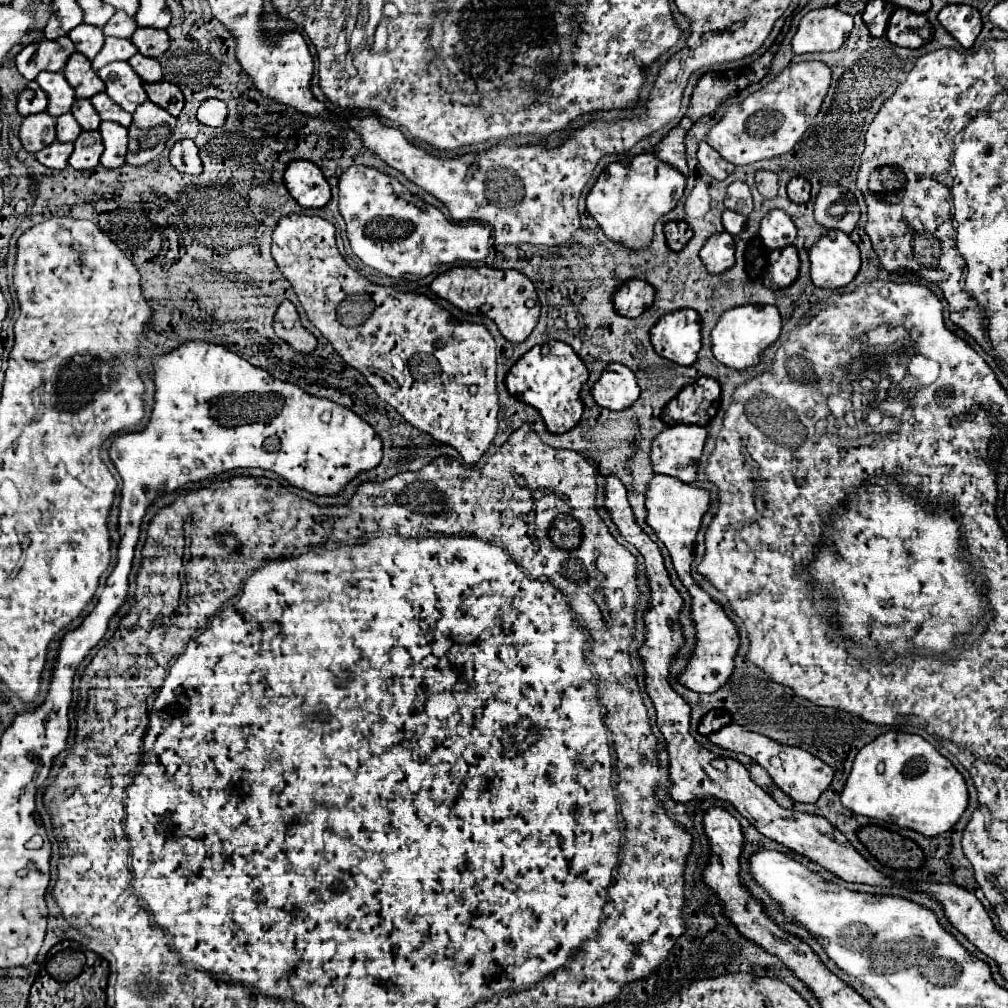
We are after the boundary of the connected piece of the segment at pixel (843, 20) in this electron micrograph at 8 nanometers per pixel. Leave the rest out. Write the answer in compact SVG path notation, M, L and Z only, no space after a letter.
M835 7L809 11L793 37L793 53L829 53L841 49L853 29L853 17Z

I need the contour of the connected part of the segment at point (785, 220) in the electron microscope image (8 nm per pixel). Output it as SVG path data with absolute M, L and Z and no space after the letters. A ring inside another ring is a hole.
M773 209L761 221L761 237L769 249L783 249L797 239L797 227L785 211Z

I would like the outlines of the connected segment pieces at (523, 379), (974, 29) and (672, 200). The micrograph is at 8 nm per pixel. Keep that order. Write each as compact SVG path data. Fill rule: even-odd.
M551 341L549 353L541 351L541 345L535 345L527 355L523 355L507 373L505 385L513 397L521 397L519 401L527 401L541 411L541 417L551 433L565 433L573 429L583 415L581 387L589 379L589 371L583 365L581 357L573 353L571 345L563 341Z
M947 5L939 13L941 25L965 47L971 49L977 35L981 33L983 21L977 9L969 5Z
M643 153L633 157L631 161L611 163L599 175L597 183L587 195L587 211L613 243L619 243L633 251L649 249L655 233L655 223L659 221L659 217L675 209L675 205L683 197L683 189L685 177L677 169L665 165L651 153Z

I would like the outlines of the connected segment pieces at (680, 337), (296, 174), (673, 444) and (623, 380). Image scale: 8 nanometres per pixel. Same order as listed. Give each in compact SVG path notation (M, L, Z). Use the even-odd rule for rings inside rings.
M681 309L659 319L651 329L655 351L679 365L693 365L701 351L701 317L693 309Z
M293 161L291 167L287 167L283 181L291 197L301 207L307 209L325 207L327 201L331 199L329 183L325 181L321 169L311 161Z
M699 425L667 427L651 445L653 471L685 483L697 479L697 465L707 441L707 429Z
M611 363L607 371L603 371L599 383L591 389L593 399L597 405L605 409L629 409L641 395L641 389L637 385L635 373L621 365L621 363Z

